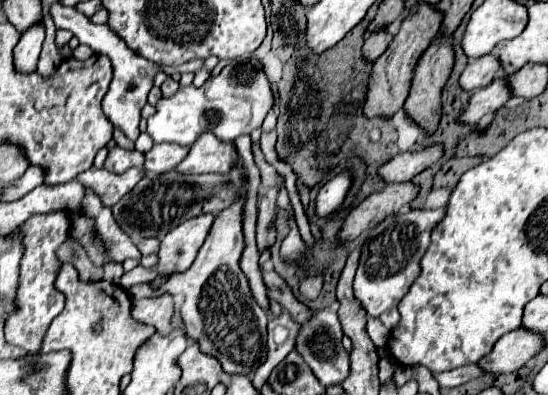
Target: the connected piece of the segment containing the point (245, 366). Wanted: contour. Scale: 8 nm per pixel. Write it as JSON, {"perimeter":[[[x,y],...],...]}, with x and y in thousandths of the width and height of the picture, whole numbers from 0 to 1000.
{"perimeter":[[[442,484],[442,499],[434,509],[427,509],[416,529],[394,544],[391,575],[383,580],[376,615],[369,620],[358,661],[339,691],[314,696],[288,737],[281,737],[274,722],[245,722],[234,732],[234,747],[241,757],[281,752],[292,742],[314,742],[336,752],[328,803],[339,828],[339,848],[347,858],[358,858],[372,894],[391,899],[405,919],[409,939],[456,949],[471,924],[485,914],[489,797],[467,772],[453,727],[453,706],[434,671],[445,630],[445,600],[442,600],[445,494],[449,484]]]}

